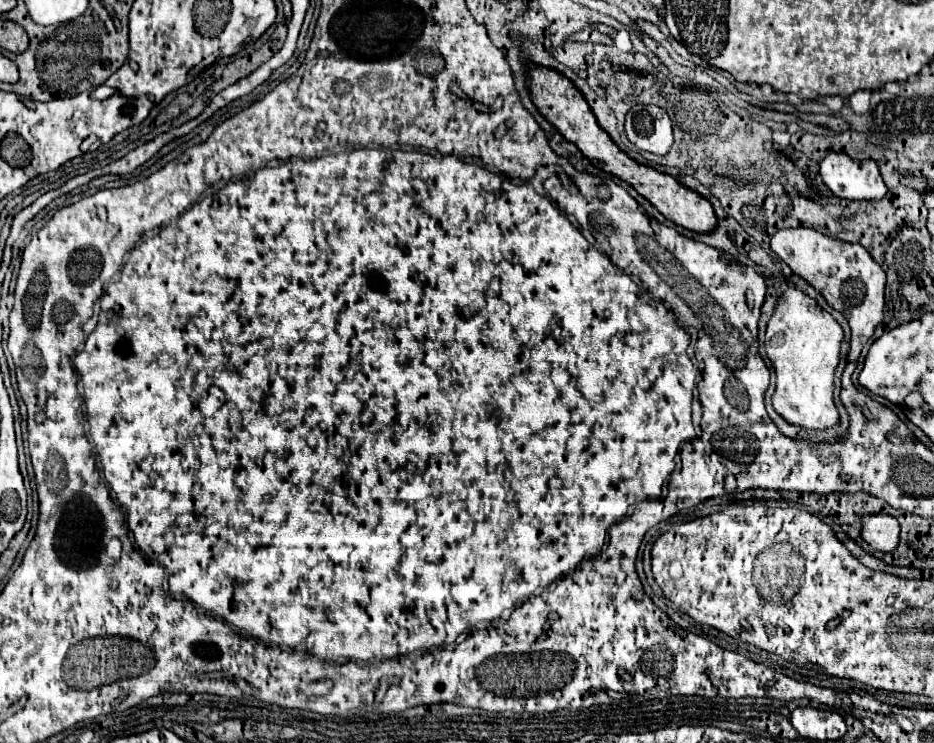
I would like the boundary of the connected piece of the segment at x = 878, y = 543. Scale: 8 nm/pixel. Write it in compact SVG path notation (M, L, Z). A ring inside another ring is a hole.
M884 513L864 515L861 523L861 538L871 547L891 551L899 543L899 523L896 518Z

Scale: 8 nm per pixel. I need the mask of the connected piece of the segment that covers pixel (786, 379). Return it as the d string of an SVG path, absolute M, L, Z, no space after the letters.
M787 283L787 285L789 287L783 291L783 295L775 303L775 309L767 323L767 333L765 333L767 357L777 369L777 389L771 401L775 411L789 423L803 425L805 429L827 429L839 421L839 413L833 403L833 373L839 363L839 345L843 339L843 329L813 297L793 287L793 283Z

